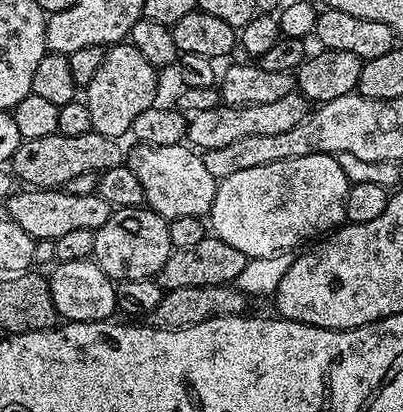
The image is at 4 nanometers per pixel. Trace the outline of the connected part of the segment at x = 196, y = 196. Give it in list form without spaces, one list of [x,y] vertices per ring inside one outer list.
[[[141,143],[133,146],[132,153],[130,149],[127,154],[126,163],[142,182],[147,208],[169,219],[182,215],[203,218],[211,214],[218,179],[206,171],[204,158],[195,148],[184,143],[168,147]]]

